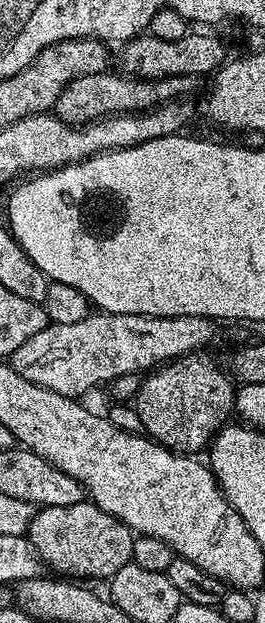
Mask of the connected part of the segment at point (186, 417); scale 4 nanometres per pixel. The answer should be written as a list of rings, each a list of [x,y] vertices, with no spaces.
[[[206,351],[190,352],[188,356],[179,356],[162,366],[156,367],[139,385],[139,391],[133,397],[135,412],[143,423],[142,431],[155,443],[170,448],[180,454],[199,454],[206,449],[215,435],[232,419],[235,412],[235,393],[237,384],[230,375],[219,369],[219,364]]]

